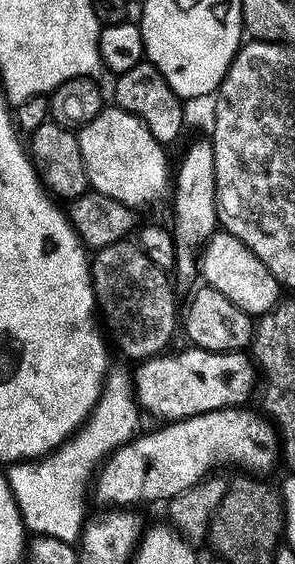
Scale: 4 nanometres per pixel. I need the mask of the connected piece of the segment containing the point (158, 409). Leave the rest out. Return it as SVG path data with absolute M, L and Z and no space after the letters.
M188 350L178 355L158 355L138 366L141 368L135 371L136 400L146 416L165 419L161 421L180 421L226 411L228 407L244 408L248 404L245 402L259 387L259 368L248 354L228 351L216 355L213 351Z

